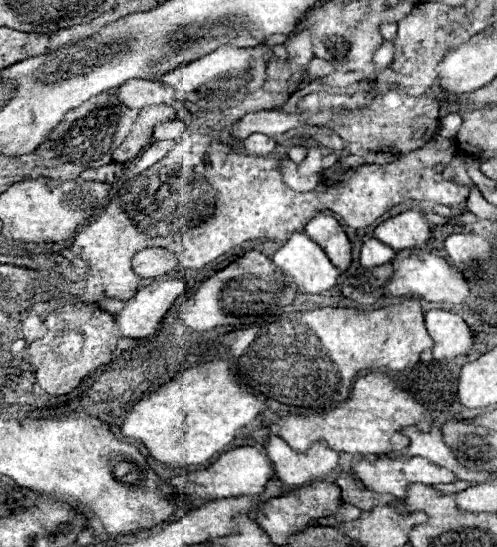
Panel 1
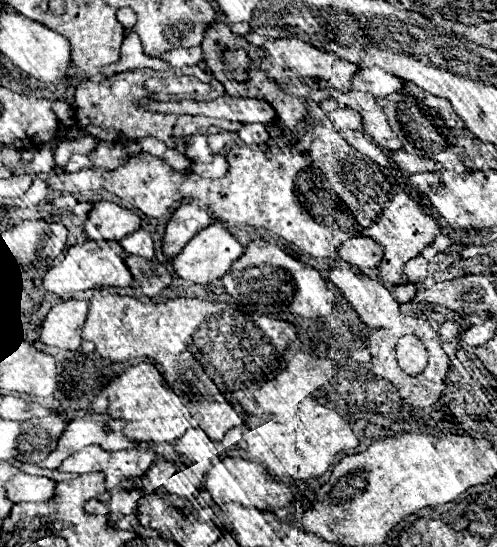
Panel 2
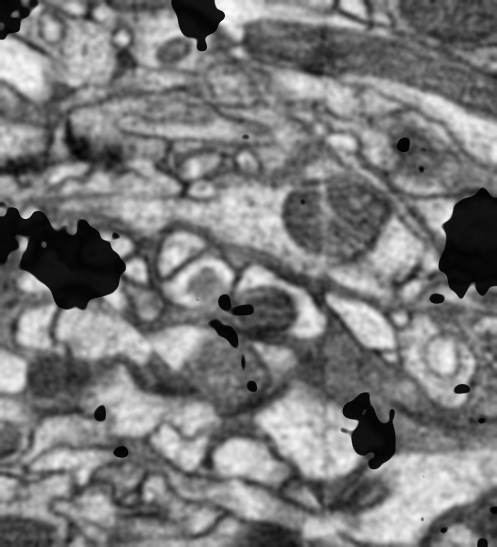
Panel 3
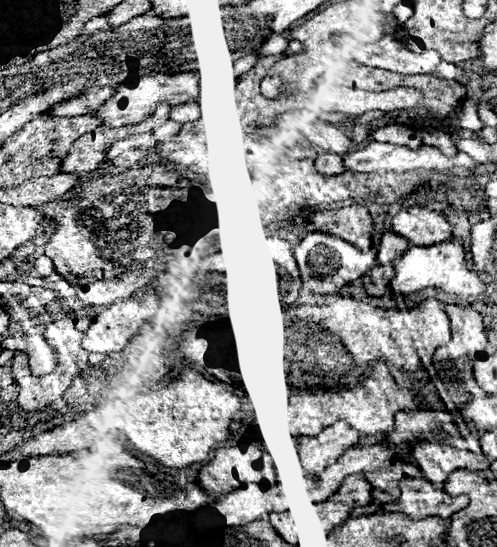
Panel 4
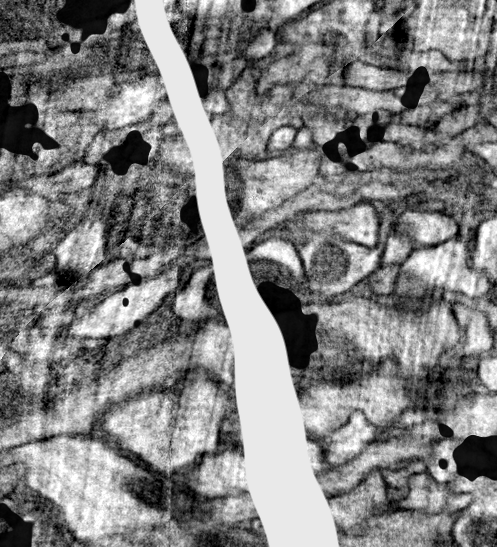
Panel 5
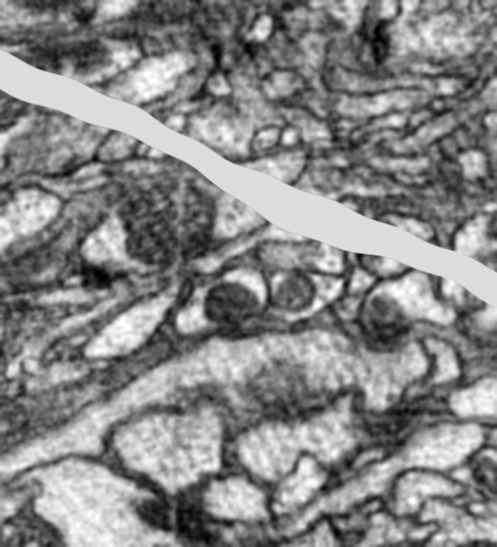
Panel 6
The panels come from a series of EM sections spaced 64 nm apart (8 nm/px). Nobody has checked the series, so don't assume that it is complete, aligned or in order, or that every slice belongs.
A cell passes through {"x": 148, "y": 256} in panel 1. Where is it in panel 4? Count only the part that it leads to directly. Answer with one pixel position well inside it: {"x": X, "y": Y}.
{"x": 98, "y": 293}

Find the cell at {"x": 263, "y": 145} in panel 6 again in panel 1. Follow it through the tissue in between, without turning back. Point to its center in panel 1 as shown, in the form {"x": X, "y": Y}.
{"x": 258, "y": 144}

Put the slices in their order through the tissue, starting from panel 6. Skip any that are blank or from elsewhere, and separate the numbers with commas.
6, 5, 4, 3, 2, 1

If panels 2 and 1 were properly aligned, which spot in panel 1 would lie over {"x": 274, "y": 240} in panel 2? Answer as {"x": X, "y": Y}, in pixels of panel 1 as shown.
{"x": 239, "y": 251}

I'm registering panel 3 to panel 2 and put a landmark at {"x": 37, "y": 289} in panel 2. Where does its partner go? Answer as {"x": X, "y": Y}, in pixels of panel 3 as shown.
{"x": 9, "y": 288}

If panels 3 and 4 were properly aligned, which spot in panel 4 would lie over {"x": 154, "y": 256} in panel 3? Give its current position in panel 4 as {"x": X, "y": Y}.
{"x": 374, "y": 231}

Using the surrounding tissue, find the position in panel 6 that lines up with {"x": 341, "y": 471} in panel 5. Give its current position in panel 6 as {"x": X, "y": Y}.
{"x": 286, "y": 520}

